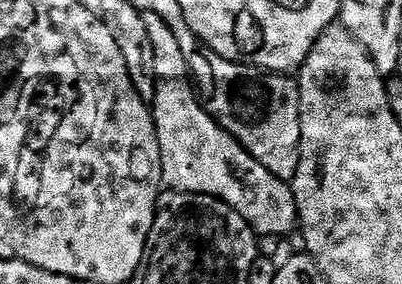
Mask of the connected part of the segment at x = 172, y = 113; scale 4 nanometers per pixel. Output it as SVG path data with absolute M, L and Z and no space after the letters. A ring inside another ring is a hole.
M154 19L148 24L148 35L152 35L152 51L156 51L156 75L158 76L158 82L156 83L156 95L152 102L152 116L154 119L154 126L158 132L158 142L160 143L160 151L162 152L162 183L167 190L177 191L180 193L206 193L209 197L218 197L224 203L228 203L228 207L235 209L238 214L246 220L255 234L263 235L267 233L270 237L282 237L295 232L296 226L299 224L298 220L298 208L296 207L296 199L294 198L293 188L287 182L276 179L276 175L272 175L272 171L268 171L261 165L257 159L255 159L237 138L232 134L227 133L213 117L207 109L202 108L202 102L188 76L188 70L186 68L186 56L182 50L182 43L179 34L173 33L169 27L163 21Z

